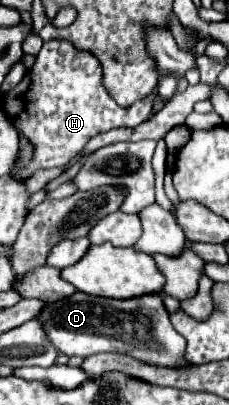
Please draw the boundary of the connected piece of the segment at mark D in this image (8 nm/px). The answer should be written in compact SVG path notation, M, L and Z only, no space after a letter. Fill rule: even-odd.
M75 292L57 302L45 304L39 314L49 342L55 344L63 356L89 356L97 352L119 352L131 354L149 364L177 366L187 364L183 360L185 338L181 338L169 322L169 312L163 304L161 294L145 294L129 300L89 296Z

